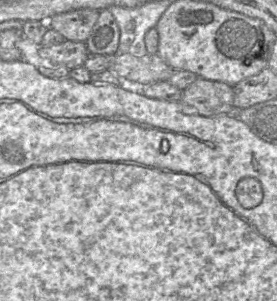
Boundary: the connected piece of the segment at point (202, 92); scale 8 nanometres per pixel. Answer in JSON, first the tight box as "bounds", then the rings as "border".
{"bounds":[181,77,234,116],"border":[[[198,77],[183,90],[181,102],[202,116],[229,114],[234,109],[233,86]]]}

